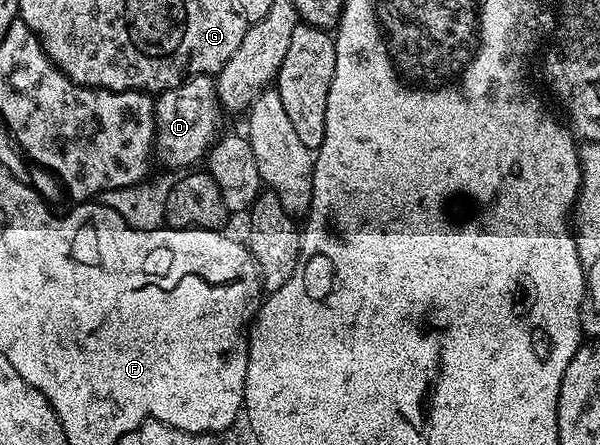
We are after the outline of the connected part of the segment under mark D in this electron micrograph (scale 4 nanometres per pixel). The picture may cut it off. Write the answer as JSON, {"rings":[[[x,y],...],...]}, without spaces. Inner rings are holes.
{"rings":[[[198,74],[189,78],[177,88],[162,91],[154,99],[155,145],[153,154],[167,166],[191,168],[207,157],[219,130],[219,93],[215,91],[216,79],[210,74]],[[194,162],[199,162],[195,163]],[[192,165],[192,166],[191,166]]]}

